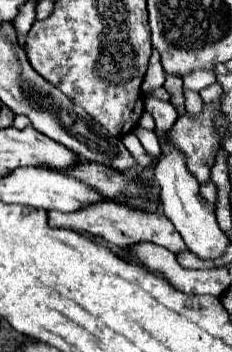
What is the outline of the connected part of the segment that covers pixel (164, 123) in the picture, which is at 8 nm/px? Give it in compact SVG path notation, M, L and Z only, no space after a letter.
M147 97L147 99L145 99L145 109L153 115L159 133L169 131L169 129L173 127L175 119L179 117L179 115L177 115L177 109L175 109L173 103L169 103L169 101L161 101L161 99L157 99L157 97Z

